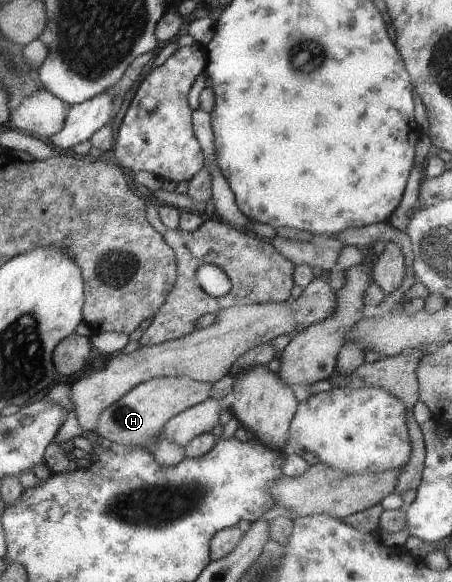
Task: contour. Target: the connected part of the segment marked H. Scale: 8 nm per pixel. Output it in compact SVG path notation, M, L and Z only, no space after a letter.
M154 377L149 381L134 386L129 393L124 394L116 404L110 406L102 415L100 428L96 431L99 436L110 438L124 446L143 446L154 442L158 434L165 429L173 417L183 410L197 405L210 397L213 390L211 383L194 381L188 377Z

